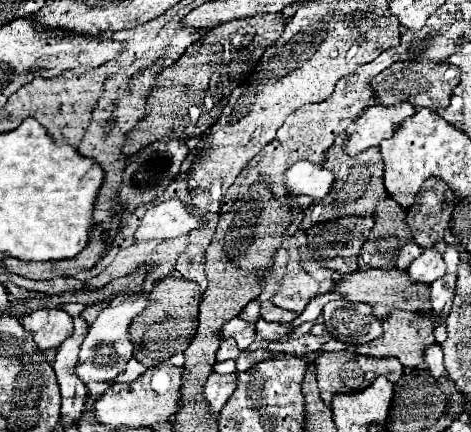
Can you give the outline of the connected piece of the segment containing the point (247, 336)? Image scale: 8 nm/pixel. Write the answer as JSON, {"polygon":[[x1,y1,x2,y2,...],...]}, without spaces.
{"polygon":[[232,318,232,320,228,320,226,322,226,326,222,328,222,334,220,334,220,338,224,340,224,338,236,338,236,342,238,342,238,348,240,350,246,350,254,340,256,340,256,334,254,334,254,324,248,324,248,322,244,322,244,320,240,320,240,318]]}

